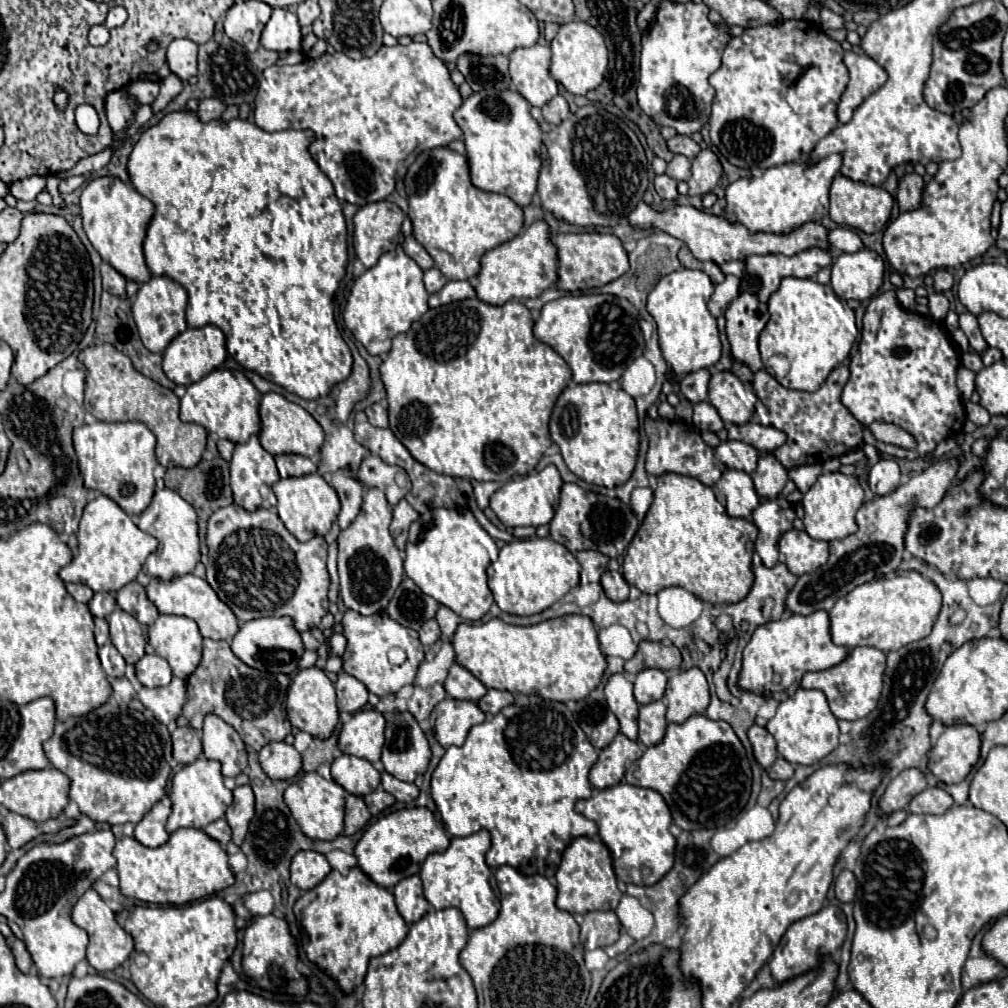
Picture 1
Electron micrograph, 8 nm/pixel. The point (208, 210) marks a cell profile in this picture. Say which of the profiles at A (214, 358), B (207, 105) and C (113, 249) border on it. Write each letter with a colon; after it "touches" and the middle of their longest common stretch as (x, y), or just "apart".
A: touches (218, 328)
B: touches (205, 122)
C: touches (148, 224)

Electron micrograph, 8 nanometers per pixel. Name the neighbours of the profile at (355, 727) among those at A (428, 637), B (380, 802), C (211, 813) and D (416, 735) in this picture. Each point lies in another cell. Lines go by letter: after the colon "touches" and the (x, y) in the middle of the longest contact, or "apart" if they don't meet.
A: apart
B: apart
C: apart
D: touches (383, 740)

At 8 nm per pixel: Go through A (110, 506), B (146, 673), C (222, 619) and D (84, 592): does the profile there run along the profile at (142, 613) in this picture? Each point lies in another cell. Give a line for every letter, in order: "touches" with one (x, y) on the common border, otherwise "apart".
A: touches (124, 585)
B: apart
C: touches (150, 600)
D: apart

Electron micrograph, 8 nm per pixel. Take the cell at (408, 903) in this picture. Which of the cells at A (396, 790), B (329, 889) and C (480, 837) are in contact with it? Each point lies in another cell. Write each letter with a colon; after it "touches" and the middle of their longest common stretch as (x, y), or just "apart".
A: apart
B: touches (398, 909)
C: touches (423, 891)

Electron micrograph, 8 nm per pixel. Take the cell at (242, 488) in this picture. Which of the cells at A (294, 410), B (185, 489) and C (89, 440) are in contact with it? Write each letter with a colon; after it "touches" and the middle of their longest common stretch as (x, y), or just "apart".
A: touches (262, 446)
B: touches (230, 483)
C: apart

